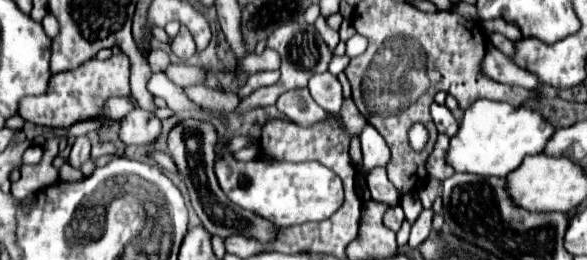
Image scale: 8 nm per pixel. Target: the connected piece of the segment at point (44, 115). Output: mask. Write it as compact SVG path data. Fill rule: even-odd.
M118 52L108 60L92 58L74 70L52 74L48 90L42 96L26 96L20 100L18 114L32 124L48 128L70 128L72 124L82 120L102 118L102 126L96 132L102 142L114 142L118 140L120 120L104 116L104 104L112 96L128 96L130 92L128 80L130 80L130 60L124 52Z

